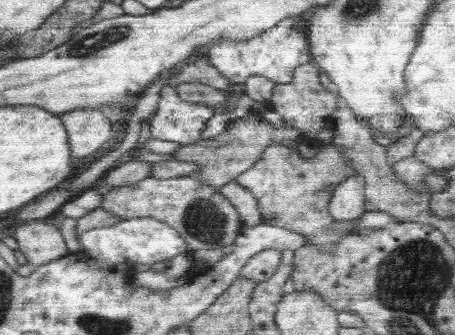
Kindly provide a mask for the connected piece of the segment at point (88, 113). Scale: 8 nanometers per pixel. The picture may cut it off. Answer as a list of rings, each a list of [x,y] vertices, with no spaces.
[[[78,109],[59,116],[69,133],[69,145],[74,159],[90,157],[99,146],[103,146],[111,138],[111,122],[107,115],[101,114],[101,109]]]

